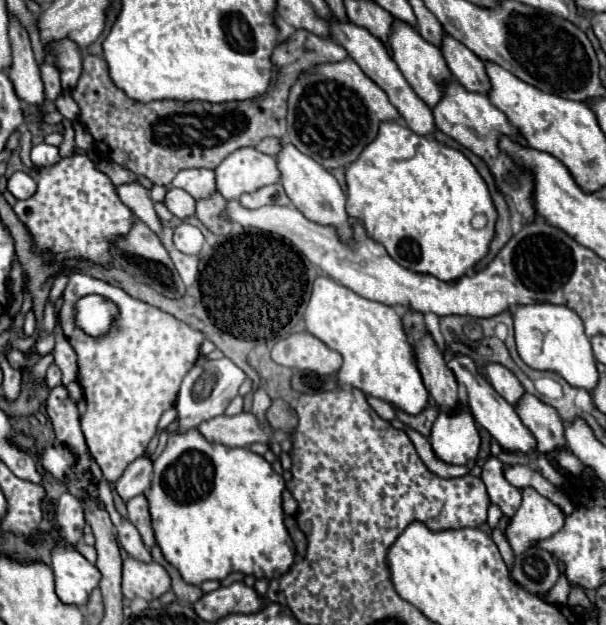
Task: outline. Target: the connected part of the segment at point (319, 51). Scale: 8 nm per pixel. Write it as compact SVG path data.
M297 30L287 38L287 44L279 44L273 54L273 80L267 88L267 92L261 98L255 100L243 100L243 102L225 102L225 104L209 104L209 102L177 102L177 100L153 100L153 102L135 102L131 100L121 88L117 88L107 72L107 62L103 56L85 56L83 58L83 74L71 92L73 100L79 104L79 122L87 126L87 132L95 138L99 138L99 150L113 160L115 164L131 170L137 176L149 178L153 184L169 186L177 172L187 168L209 168L215 170L231 152L243 148L243 146L257 146L263 138L275 136L285 138L285 116L287 116L287 96L291 90L291 84L295 84L295 76L299 72L307 72L311 64L329 64L335 60L345 60L347 50L333 40L319 38L307 30Z

